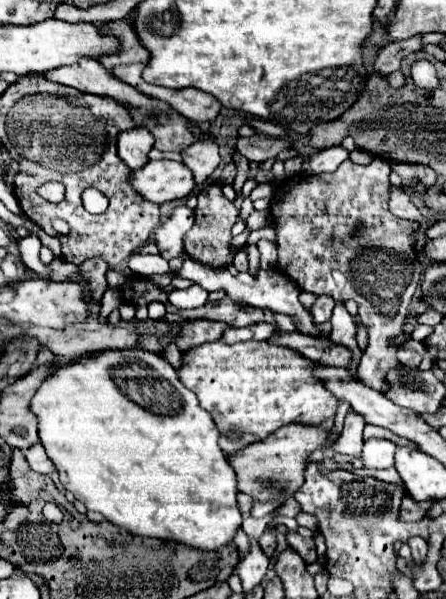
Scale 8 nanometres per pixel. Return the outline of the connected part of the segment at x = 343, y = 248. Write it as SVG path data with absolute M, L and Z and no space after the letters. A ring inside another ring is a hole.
M374 158L368 166L344 160L336 172L324 172L324 174L300 172L286 178L276 188L270 208L278 246L276 268L282 270L286 276L290 276L304 292L328 294L338 302L352 298L358 304L360 324L366 326L368 330L368 348L362 354L356 378L382 394L388 392L386 374L390 370L396 370L400 364L396 358L398 348L390 344L390 338L402 334L408 308L412 304L412 298L418 290L422 276L422 266L418 266L418 258L412 250L414 246L412 236L418 228L418 222L400 220L388 210L388 198L390 198L388 174L390 174L390 162L382 158ZM356 224L364 224L364 232L360 232L358 236L352 234ZM392 256L402 258L402 262L394 262Z

